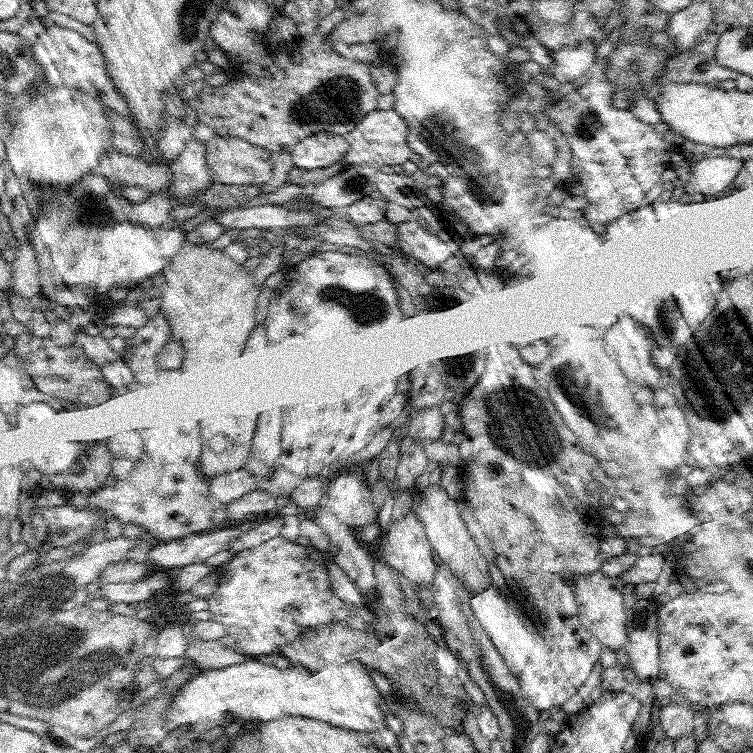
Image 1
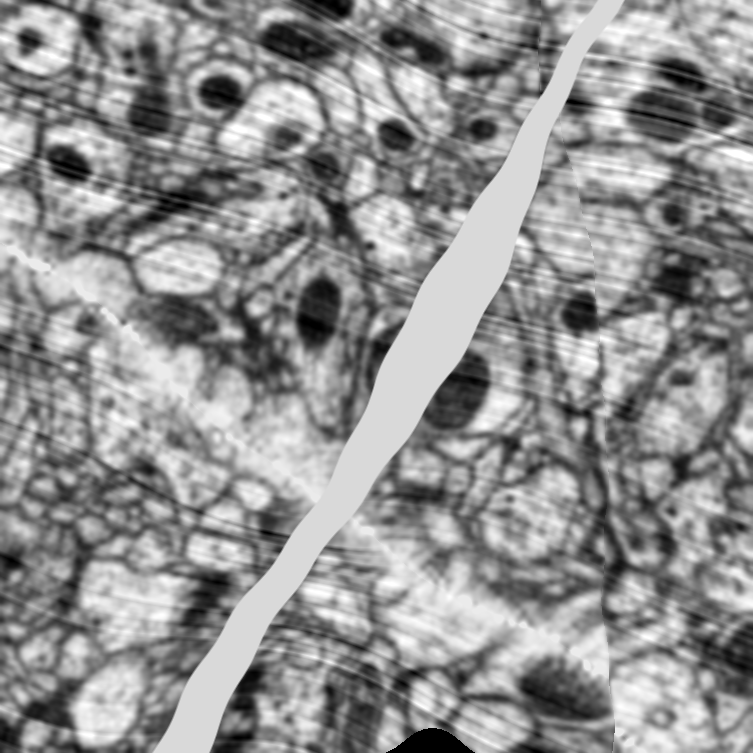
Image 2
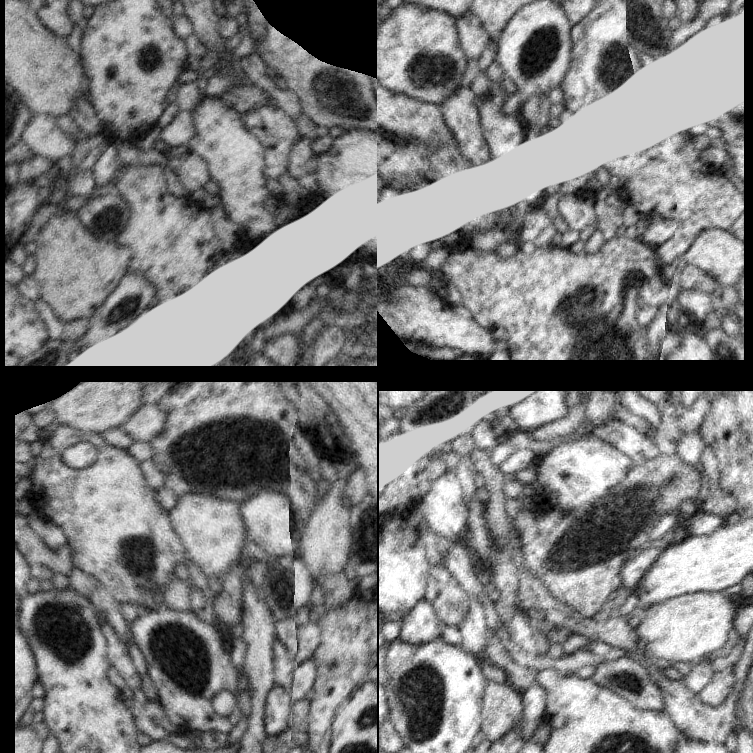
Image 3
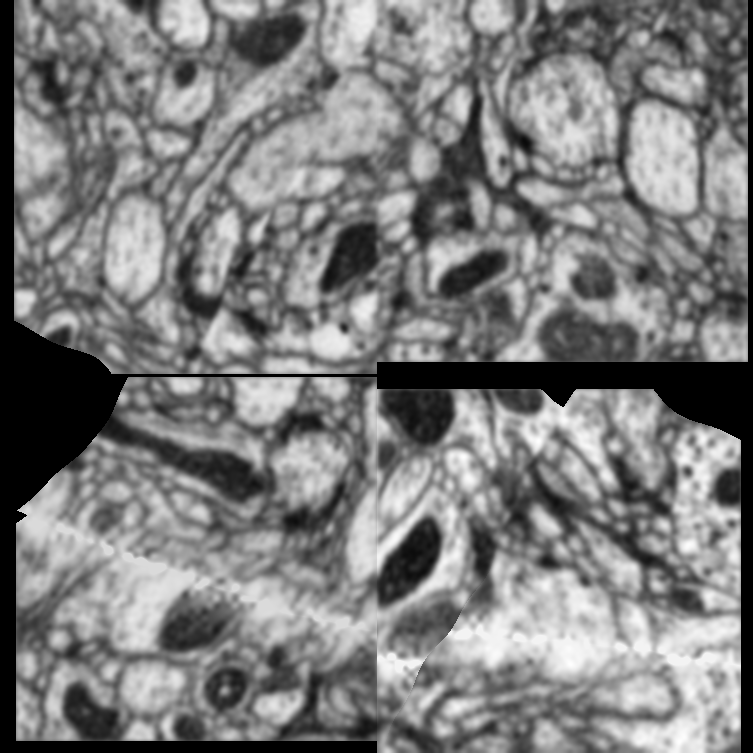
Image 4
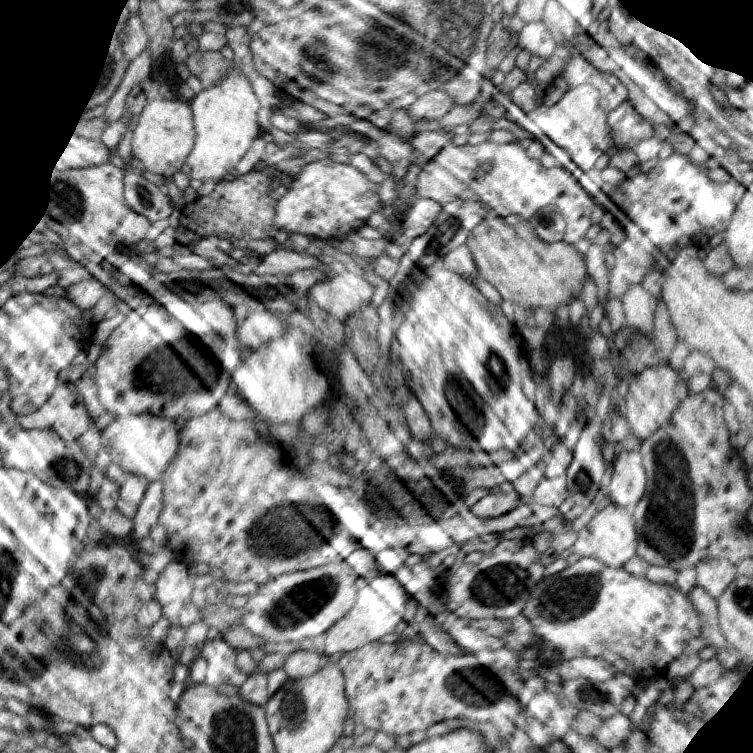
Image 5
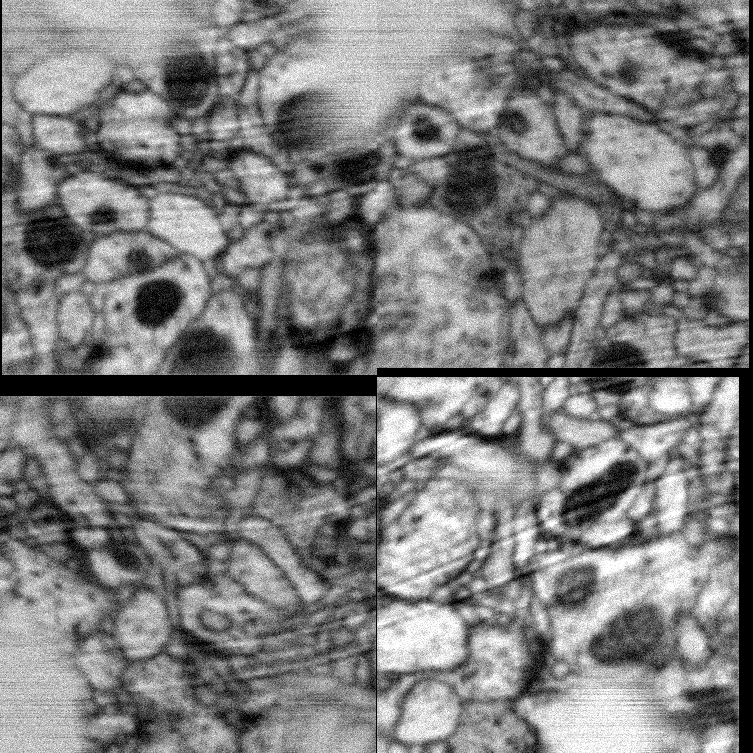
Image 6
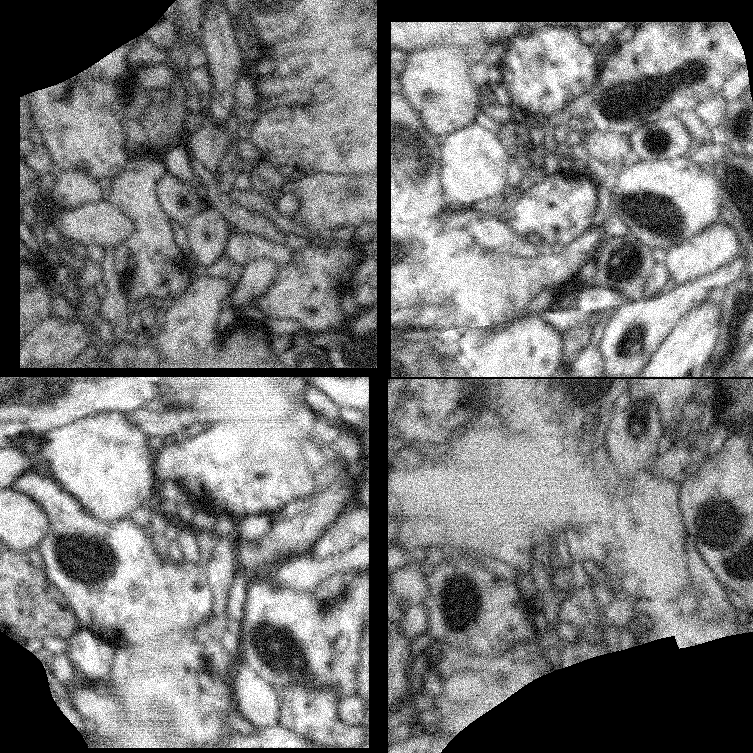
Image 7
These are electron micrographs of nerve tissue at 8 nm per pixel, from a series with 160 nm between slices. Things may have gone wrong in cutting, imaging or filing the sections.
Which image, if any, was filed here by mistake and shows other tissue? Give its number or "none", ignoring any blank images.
none

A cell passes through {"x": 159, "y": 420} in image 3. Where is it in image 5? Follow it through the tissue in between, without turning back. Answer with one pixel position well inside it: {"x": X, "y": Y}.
{"x": 713, "y": 576}

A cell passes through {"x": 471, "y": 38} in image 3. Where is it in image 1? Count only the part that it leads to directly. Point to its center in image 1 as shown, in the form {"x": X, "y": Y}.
{"x": 629, "y": 345}

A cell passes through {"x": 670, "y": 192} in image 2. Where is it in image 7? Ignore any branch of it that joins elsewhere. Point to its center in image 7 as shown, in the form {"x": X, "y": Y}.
{"x": 592, "y": 544}

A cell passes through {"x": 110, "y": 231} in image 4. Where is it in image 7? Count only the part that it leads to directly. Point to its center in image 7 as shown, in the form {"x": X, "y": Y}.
{"x": 647, "y": 525}

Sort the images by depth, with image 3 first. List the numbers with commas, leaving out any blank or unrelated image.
3, 5, 1, 4, 6, 7, 2

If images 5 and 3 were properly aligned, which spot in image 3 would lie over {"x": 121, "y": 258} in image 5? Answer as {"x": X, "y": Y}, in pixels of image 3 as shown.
{"x": 544, "y": 729}

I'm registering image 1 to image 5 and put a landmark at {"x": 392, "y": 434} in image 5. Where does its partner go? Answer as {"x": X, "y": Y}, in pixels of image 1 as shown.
{"x": 414, "y": 406}

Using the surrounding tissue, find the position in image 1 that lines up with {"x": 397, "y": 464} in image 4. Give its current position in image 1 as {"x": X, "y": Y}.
{"x": 660, "y": 352}

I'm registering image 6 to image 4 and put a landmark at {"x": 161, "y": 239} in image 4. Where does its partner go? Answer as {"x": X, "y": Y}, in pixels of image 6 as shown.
{"x": 641, "y": 194}

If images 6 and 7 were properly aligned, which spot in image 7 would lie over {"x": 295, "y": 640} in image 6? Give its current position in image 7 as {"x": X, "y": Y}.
{"x": 159, "y": 345}

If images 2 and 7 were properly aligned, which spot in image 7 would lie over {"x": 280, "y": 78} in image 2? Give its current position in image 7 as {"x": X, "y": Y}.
{"x": 692, "y": 178}

